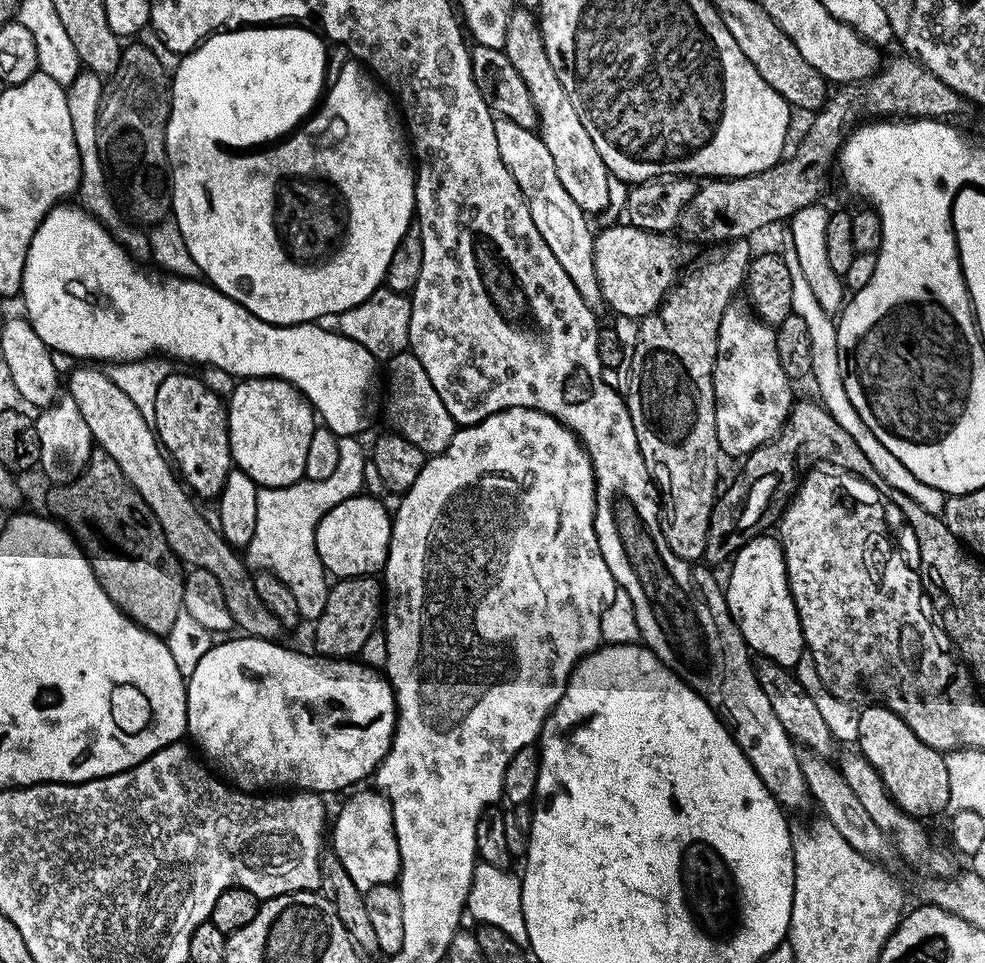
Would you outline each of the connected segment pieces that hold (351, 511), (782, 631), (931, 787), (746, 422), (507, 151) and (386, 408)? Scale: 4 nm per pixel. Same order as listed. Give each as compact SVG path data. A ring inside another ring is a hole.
M361 494L338 502L318 522L316 549L325 573L336 578L371 576L383 569L392 537L393 517L380 500Z
M772 534L756 536L736 551L735 556L731 557L731 564L724 597L742 638L756 656L765 656L784 668L795 669L806 649L800 629L800 616L796 612L796 603L792 600L792 591L788 585L788 571L779 539Z
M864 706L859 713L855 743L860 755L866 757L882 778L892 801L908 816L938 815L947 806L948 799L954 796L944 761L945 753L926 746L926 742L919 740L914 730L910 730L910 726L906 726L906 722L889 708Z
M733 302L726 314L722 314L722 322L718 326L716 365L712 371L716 437L720 451L725 457L737 458L747 456L773 439L783 428L794 403L793 385L778 358L776 328L764 323L741 304Z
M504 116L494 119L494 138L498 138L498 154L502 154L506 170L510 170L514 182L518 182L526 198L530 218L534 218L538 234L542 234L554 258L558 258L562 270L570 274L570 282L574 282L578 294L582 294L582 302L586 302L588 308L599 309L604 299L598 286L598 274L594 274L594 232L588 229L589 217L580 209L578 202L566 194L562 182L558 182L558 170L554 170L554 158L550 158L550 150L546 150L533 129L518 126L518 122L510 122Z
M411 350L399 352L387 361L388 380L386 376L386 395L382 400L382 412L388 415L388 424L393 433L418 446L425 454L444 452L450 446L452 436L457 425L454 418L450 418L450 410L446 410L442 398L438 398L438 390L434 390L434 382L426 370L422 370L422 362L418 362ZM388 388L388 392L387 392Z

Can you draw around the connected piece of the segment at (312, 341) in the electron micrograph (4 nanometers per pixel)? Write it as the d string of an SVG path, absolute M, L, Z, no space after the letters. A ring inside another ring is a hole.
M72 202L57 204L55 208L50 209L46 214L46 218L42 218L42 222L30 242L28 253L24 259L24 273L22 274L22 282L20 283L22 301L24 300L25 308L23 311L26 313L27 320L34 326L34 334L38 334L38 338L42 338L42 342L47 348L54 351L61 351L62 354L75 357L80 362L143 360L147 357L155 357L157 354L163 354L173 361L193 360L196 364L202 364L201 366L207 366L209 368L220 367L222 370L228 371L235 378L272 376L275 380L285 380L287 384L293 384L318 413L323 427L329 428L337 438L342 436L359 437L361 435L360 432L366 431L371 426L376 412L378 416L378 405L382 400L382 380L381 377L380 380L376 377L378 361L376 357L370 354L370 350L366 350L366 346L354 342L348 336L340 335L339 331L332 330L332 332L327 332L326 329L320 328L324 326L316 322L311 324L268 324L265 320L260 320L254 314L250 314L250 310L246 310L238 302L234 302L234 298L222 294L213 284L207 283L203 279L161 274L156 270L147 272L144 268L146 267L137 263L124 245L120 244L112 236L111 231L89 213L87 209L76 204L74 206Z

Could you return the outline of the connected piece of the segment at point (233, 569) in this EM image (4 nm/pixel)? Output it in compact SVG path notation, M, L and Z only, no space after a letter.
M76 366L66 376L66 394L74 398L74 406L82 410L82 418L86 418L86 426L90 426L95 447L110 454L110 458L118 462L130 486L134 486L134 490L142 494L142 502L154 510L154 518L158 518L158 526L162 526L162 534L166 534L170 550L174 550L180 561L192 568L210 570L210 574L218 578L218 586L222 586L233 625L240 628L243 635L259 640L279 641L282 629L278 618L274 618L262 598L258 598L258 590L254 590L252 581L253 573L245 557L224 540L223 534L214 527L211 519L208 521L200 513L199 506L195 504L197 501L170 463L154 428L147 424L125 391L111 381L109 373L98 368L101 367Z

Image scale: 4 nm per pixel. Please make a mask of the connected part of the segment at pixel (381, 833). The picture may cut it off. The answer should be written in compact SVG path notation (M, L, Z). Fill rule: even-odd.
M353 791L348 801L340 808L336 816L336 825L330 828L330 848L346 866L346 874L350 874L350 882L365 893L379 884L391 884L400 874L400 855L396 831L392 825L392 807L388 799L379 791Z

